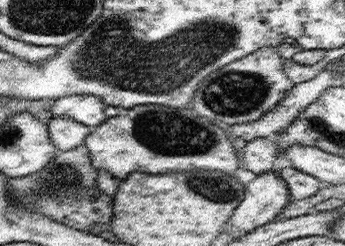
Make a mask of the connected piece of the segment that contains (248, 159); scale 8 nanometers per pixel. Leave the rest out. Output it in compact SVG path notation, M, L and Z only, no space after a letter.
M257 137L248 140L242 150L241 160L244 169L252 175L269 172L278 156L278 145L275 139Z

